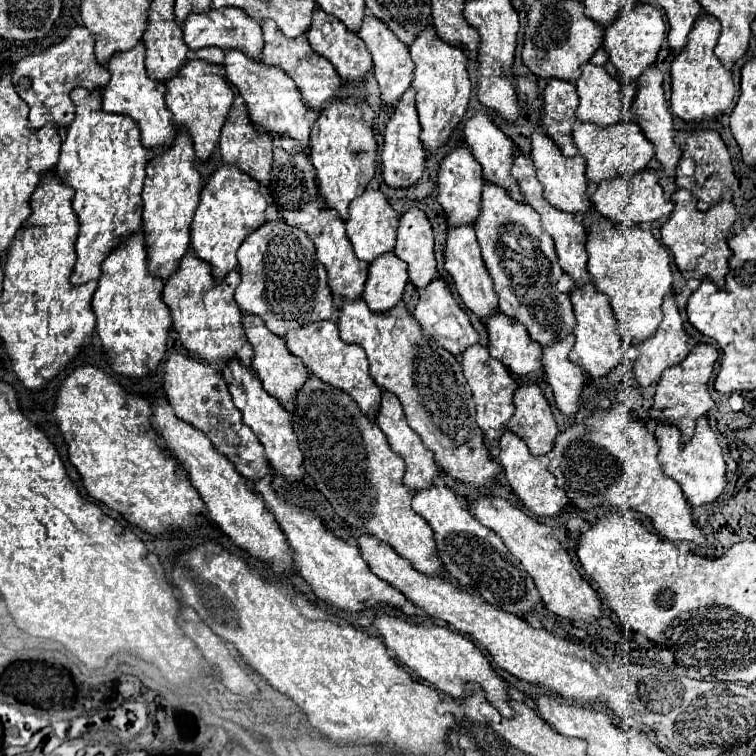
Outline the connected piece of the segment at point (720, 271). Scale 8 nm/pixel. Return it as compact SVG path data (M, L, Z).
M679 188L671 196L675 208L671 218L661 226L661 240L663 244L673 252L675 264L685 280L701 280L709 278L717 288L725 286L725 274L727 274L727 258L731 256L731 250L727 246L729 230L737 218L737 210L731 202L721 202L707 212L697 210L697 198L689 192Z

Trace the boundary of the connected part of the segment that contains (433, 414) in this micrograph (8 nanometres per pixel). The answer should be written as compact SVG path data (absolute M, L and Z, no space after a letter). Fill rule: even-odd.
M363 300L347 302L339 310L339 332L343 342L359 344L367 352L371 378L375 380L377 386L399 398L407 422L421 436L423 444L435 454L437 466L469 488L491 490L491 486L497 482L497 476L501 474L501 466L489 458L489 452L483 444L483 432L475 422L475 402L461 374L459 360L451 352L435 346L435 342L425 338L419 322L415 322L415 316L411 316L403 304L395 306L387 314L373 314Z

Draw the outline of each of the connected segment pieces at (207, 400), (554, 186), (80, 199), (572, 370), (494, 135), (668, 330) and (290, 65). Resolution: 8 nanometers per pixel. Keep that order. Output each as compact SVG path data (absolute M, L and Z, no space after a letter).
M171 352L165 362L163 378L165 378L165 384L163 384L165 396L171 402L177 418L201 430L211 440L215 450L219 450L219 454L223 454L227 460L235 464L237 472L243 478L257 482L263 476L267 476L269 462L267 462L265 450L261 442L255 438L255 434L251 432L251 428L243 424L239 410L231 402L227 384L215 368L211 368L207 362L197 362L185 354Z
M539 126L537 134L533 134L531 158L537 168L537 178L545 188L543 196L551 206L555 206L563 212L571 212L571 214L587 214L589 212L591 202L587 198L587 178L585 178L585 158L583 156L565 158L561 154L561 150L555 146L555 142L551 142Z
M75 88L71 92L71 100L75 104L75 120L65 132L55 174L59 174L59 180L75 190L73 210L79 218L79 238L77 238L77 264L71 274L71 286L79 286L89 280L99 280L103 260L111 254L111 250L119 246L121 238L127 238L141 230L141 190L143 190L149 152L143 148L139 138L139 128L129 116L107 114L101 110L99 92Z
M569 334L563 342L555 342L543 348L543 368L547 384L553 390L555 406L565 416L575 416L581 406L581 392L585 384L585 374L569 360L569 352L573 348L573 334Z
M477 114L465 124L465 142L471 148L475 160L483 166L485 182L501 186L511 198L523 202L517 180L511 176L513 166L513 142L493 124L485 114Z
M667 296L663 302L663 322L661 322L655 338L649 338L647 342L635 344L635 348L641 352L641 356L635 364L635 378L643 388L657 384L665 368L677 366L679 362L683 362L683 358L687 358L687 354L691 352L691 340L689 340L687 332L683 330L683 320L677 312L677 304L675 304L673 296Z
M267 20L267 22L261 22L261 28L263 28L263 36L265 36L265 48L263 48L263 54L261 54L261 60L269 66L277 66L281 68L283 72L287 72L289 78L295 80L299 92L303 94L303 102L315 110L315 112L321 112L333 98L337 98L341 86L343 86L343 80L339 78L337 70L333 68L333 64L315 54L307 42L307 36L299 36L295 40L289 40L283 36L283 32L275 26L275 22Z

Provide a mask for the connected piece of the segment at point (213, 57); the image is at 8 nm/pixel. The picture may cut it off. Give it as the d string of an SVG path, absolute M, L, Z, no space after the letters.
M213 46L211 48L203 48L197 52L197 58L209 62L209 64L217 64L217 66L223 66L223 60L225 60L225 52L223 50L215 50Z

